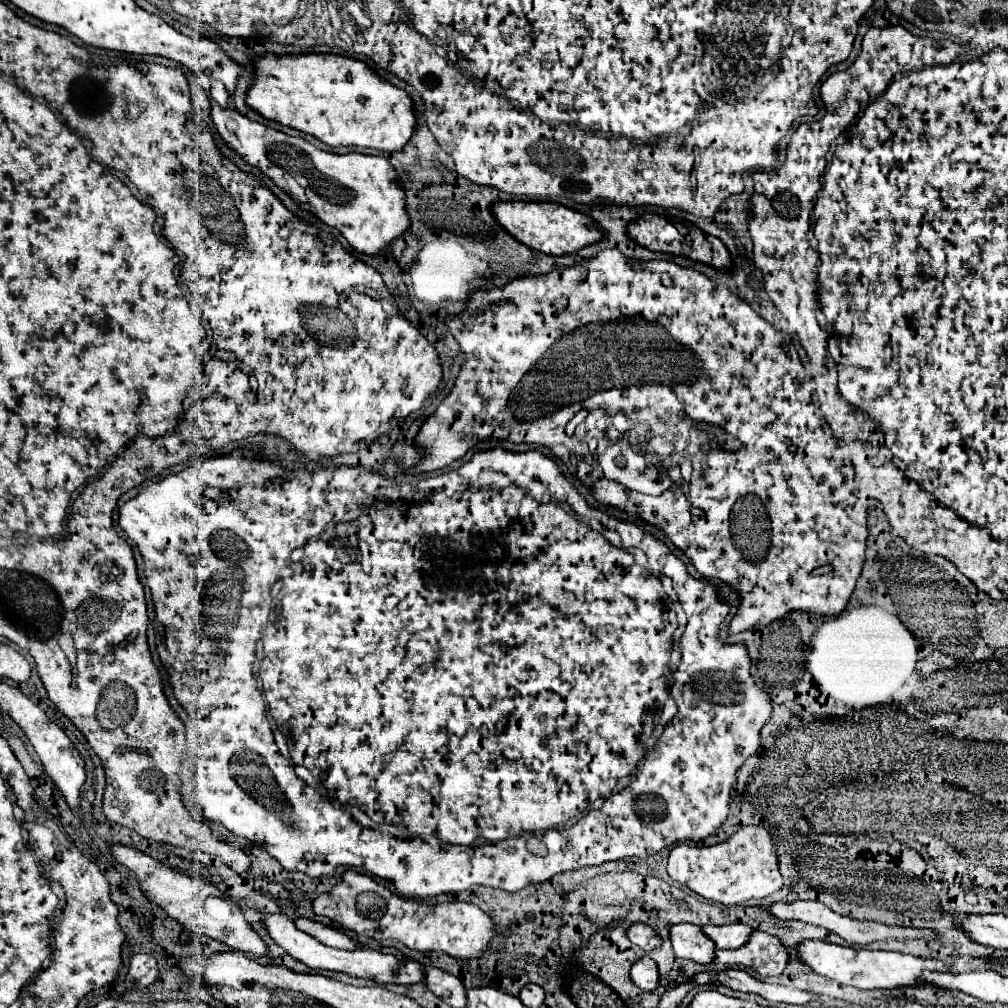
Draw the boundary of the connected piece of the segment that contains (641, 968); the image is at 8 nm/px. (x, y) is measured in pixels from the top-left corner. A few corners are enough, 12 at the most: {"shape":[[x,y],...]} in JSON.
{"shape":[[641,957],[631,965],[631,981],[653,991],[659,971],[653,959]]}

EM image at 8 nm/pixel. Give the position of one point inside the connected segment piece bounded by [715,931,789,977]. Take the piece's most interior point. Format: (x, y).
(763, 953)

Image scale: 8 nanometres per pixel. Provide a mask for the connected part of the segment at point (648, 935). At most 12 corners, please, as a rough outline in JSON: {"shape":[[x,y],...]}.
{"shape":[[643,923],[627,929],[631,943],[647,949],[657,933]]}

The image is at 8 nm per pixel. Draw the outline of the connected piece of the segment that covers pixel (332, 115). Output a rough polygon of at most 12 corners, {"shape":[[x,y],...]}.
{"shape":[[335,53],[253,61],[245,103],[329,147],[401,151],[411,97]]}

